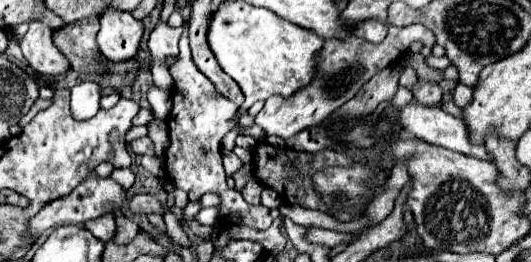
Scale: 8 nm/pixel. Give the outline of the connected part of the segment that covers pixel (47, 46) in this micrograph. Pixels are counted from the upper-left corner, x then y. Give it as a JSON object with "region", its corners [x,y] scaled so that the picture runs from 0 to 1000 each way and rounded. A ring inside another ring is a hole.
{"region":[[[58,80],[55,118],[36,156],[36,179],[51,225],[51,240],[85,286],[122,279],[130,263],[119,202],[100,172],[100,118],[81,80]]]}

